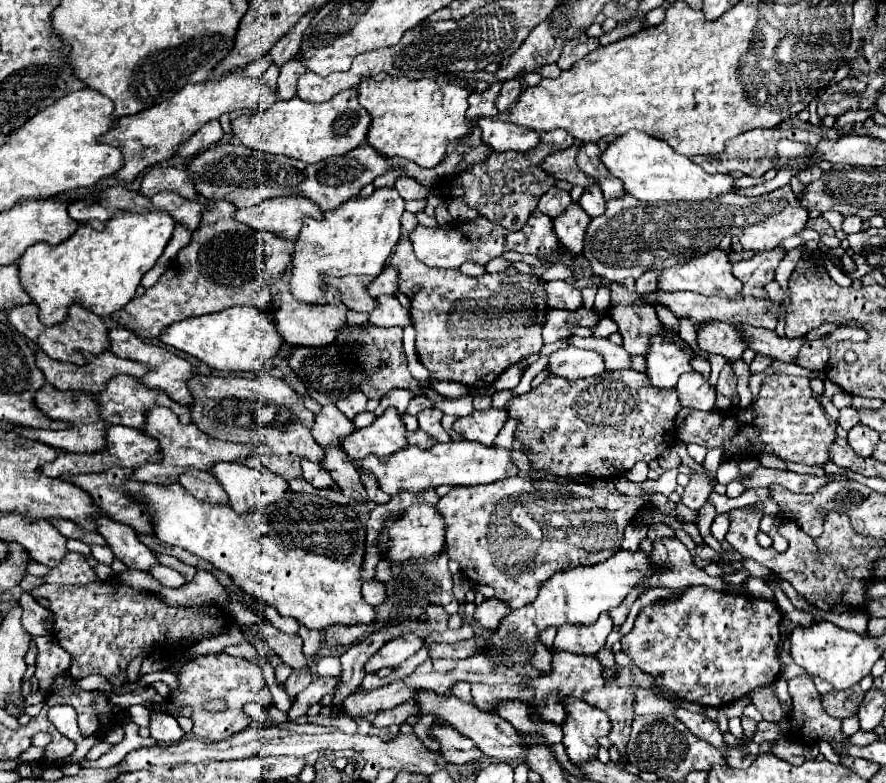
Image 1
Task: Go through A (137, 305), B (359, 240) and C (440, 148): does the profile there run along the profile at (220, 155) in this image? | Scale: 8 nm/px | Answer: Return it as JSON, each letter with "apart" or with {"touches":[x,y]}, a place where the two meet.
{"A":{"touches":[224,199]},"B":{"touches":[339,205]},"C":{"touches":[397,157]}}

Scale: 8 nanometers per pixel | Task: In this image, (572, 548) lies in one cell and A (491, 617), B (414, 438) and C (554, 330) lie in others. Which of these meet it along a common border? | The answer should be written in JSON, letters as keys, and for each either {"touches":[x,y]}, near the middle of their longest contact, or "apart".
{"A":{"touches":[504,601]},"B":"apart","C":"apart"}

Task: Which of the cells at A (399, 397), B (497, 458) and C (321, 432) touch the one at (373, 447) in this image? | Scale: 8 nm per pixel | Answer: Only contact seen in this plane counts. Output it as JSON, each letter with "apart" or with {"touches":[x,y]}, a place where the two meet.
{"A":{"touches":[392,407]},"B":{"touches":[383,458]},"C":{"touches":[344,436]}}

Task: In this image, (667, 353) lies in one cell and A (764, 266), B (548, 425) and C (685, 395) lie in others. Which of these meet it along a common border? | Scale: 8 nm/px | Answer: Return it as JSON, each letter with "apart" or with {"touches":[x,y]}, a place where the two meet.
{"A":"apart","B":{"touches":[656,386]},"C":{"touches":[681,375]}}

